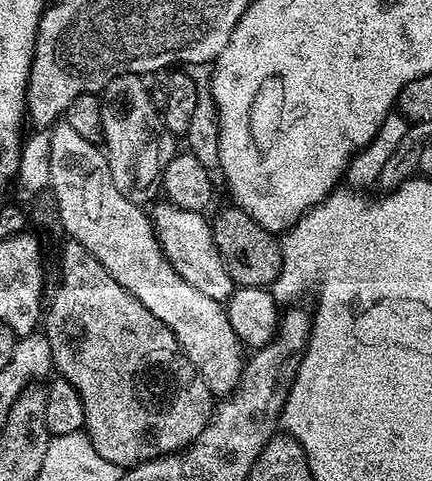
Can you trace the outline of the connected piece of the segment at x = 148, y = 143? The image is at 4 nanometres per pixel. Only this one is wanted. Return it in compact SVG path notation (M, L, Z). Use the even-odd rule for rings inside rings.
M135 74L119 76L104 90L101 107L105 133L103 149L111 168L111 180L115 180L115 188L119 188L122 196L138 204L154 201L152 192L145 189L152 182L161 182L161 173L165 171L175 142L174 135L159 125L159 110L153 107L153 98L145 82L144 77Z

